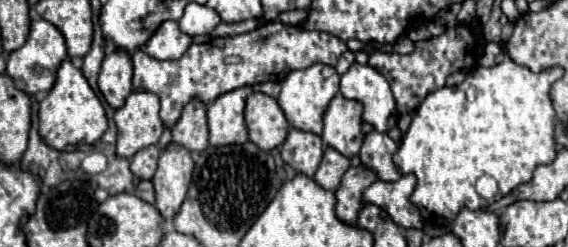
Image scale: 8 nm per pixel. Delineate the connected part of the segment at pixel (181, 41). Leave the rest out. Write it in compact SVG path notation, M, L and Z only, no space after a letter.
M166 20L146 42L144 50L156 60L178 60L188 50L190 44L192 38L188 34L182 34L174 20Z

